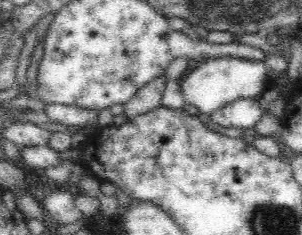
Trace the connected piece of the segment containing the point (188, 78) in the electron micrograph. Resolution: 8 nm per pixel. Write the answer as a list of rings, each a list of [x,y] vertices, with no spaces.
[[[220,57],[203,59],[192,64],[190,69],[179,80],[180,88],[187,105],[197,109],[197,114],[208,120],[211,113],[218,111],[226,104],[237,100],[259,100],[267,88],[268,68],[264,61]]]

